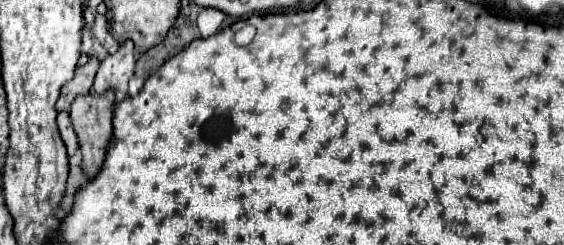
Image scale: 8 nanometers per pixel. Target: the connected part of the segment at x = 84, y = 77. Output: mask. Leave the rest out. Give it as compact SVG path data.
M90 57L84 67L78 67L78 69L76 69L74 79L62 89L62 95L60 95L58 103L56 103L56 109L58 109L58 111L66 111L66 113L68 113L72 101L74 101L78 95L88 95L88 93L90 93L92 83L94 83L94 75L96 75L96 71L98 71L98 65L100 65L100 61L98 61L96 57Z

